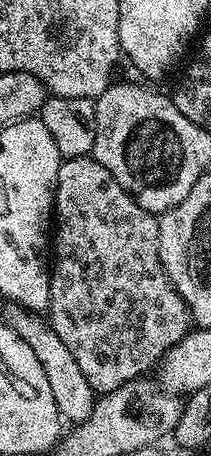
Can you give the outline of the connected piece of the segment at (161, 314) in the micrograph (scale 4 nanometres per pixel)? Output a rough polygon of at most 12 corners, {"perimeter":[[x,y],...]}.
{"perimeter":[[46,97],[47,321],[98,395],[189,333],[158,217],[90,156],[92,98]]}

